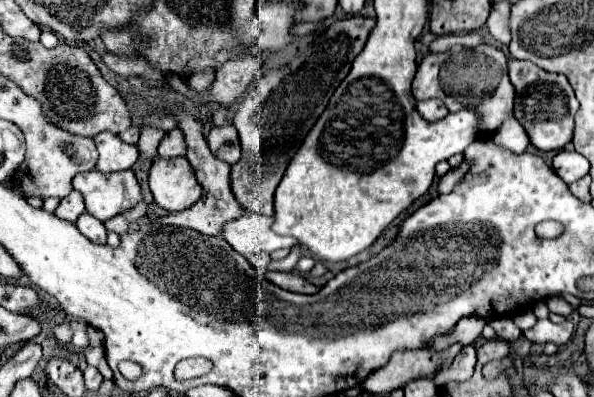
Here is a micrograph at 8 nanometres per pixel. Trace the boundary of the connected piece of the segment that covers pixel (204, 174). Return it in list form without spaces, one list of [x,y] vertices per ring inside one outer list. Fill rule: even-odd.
[[[179,110],[175,112],[177,116],[177,122],[179,122],[179,128],[183,130],[185,134],[185,142],[187,142],[187,160],[189,164],[193,166],[195,170],[195,176],[197,180],[201,180],[201,188],[203,188],[203,196],[199,202],[195,202],[189,210],[183,210],[183,212],[173,212],[173,214],[167,214],[163,218],[157,218],[155,222],[157,224],[165,224],[165,226],[179,226],[179,228],[193,228],[201,234],[207,234],[207,236],[219,236],[223,232],[223,224],[229,222],[229,220],[235,220],[243,214],[243,208],[235,202],[235,196],[229,188],[229,180],[231,180],[231,170],[229,170],[229,164],[215,158],[203,138],[203,124],[199,120],[195,120],[193,116],[189,116],[187,112]]]

